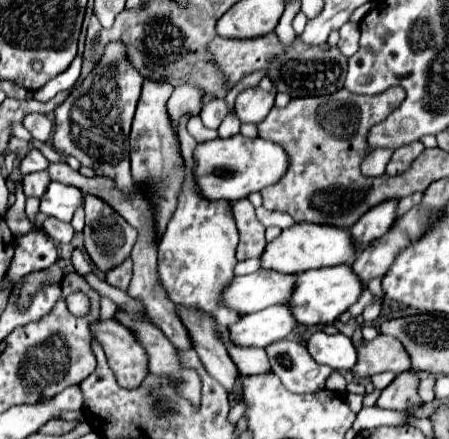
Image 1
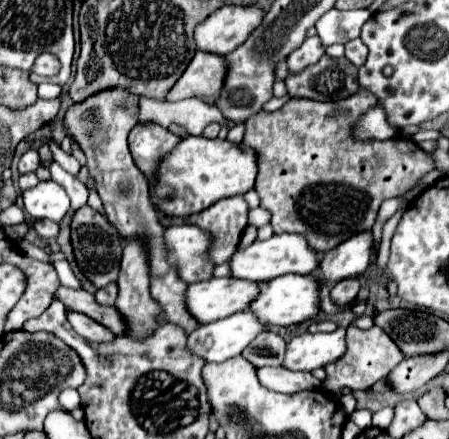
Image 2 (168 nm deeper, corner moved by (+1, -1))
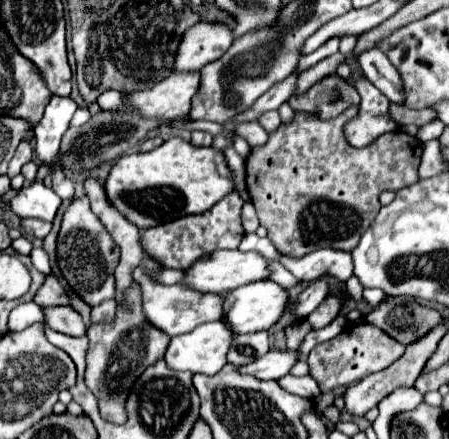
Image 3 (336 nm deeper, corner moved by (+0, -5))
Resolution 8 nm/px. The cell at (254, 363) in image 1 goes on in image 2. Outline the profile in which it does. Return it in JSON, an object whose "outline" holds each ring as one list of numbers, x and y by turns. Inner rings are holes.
{"outline":[[256,368,256,376,262,386,274,392,300,392,310,388,320,388,320,380,310,372,292,372,286,368]]}

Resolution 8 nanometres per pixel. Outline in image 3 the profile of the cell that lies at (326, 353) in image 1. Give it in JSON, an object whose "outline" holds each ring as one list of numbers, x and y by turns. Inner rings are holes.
{"outline":[[269,350,265,356,261,356,261,360,255,360,253,364,239,366,239,372,257,376,259,380,279,380,281,376,285,376,291,370,291,366,297,360,299,360,297,352]]}

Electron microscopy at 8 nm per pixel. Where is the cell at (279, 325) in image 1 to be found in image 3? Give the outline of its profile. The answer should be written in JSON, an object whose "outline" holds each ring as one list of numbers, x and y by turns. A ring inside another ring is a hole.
{"outline":[[209,322,193,332,175,336,165,352,165,362,177,372,217,374,225,364,233,332,223,322]]}

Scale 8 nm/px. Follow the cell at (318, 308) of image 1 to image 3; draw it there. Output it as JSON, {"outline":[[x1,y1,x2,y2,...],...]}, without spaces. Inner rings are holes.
{"outline":[[257,280,257,282,249,282,233,292,225,294,225,304,223,304,223,322,229,324,229,330,233,334,247,334,247,332,259,332,259,330,267,330,271,328,281,314,285,312,287,306,287,290,281,288,279,284,271,282,271,280]]}

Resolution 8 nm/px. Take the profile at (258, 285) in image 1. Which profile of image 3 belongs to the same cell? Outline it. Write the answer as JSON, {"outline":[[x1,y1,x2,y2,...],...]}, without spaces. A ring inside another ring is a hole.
{"outline":[[141,266,133,270,133,276,141,286,141,302,143,302,145,318,155,328,161,328,161,332,165,332,169,338,173,338,177,334,187,334,195,326,201,326,201,324,215,322,215,320,223,318,223,310,221,310,223,308,223,296,219,296,219,294,193,292,191,288,183,288,181,284,177,284,177,286,157,284,145,274,145,270]]}

